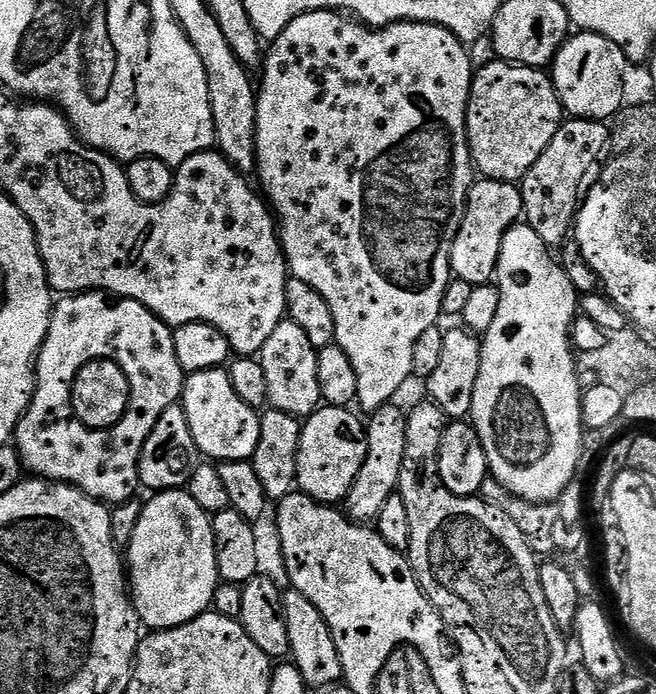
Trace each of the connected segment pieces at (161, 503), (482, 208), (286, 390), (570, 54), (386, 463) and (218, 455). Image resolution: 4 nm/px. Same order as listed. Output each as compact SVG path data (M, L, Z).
M186 490L157 492L151 498L153 500L149 504L141 507L138 526L134 526L134 534L126 545L126 576L141 625L148 630L177 628L212 608L216 585L221 583L216 565L212 516L204 512Z
M480 178L468 189L462 215L448 249L453 277L470 285L487 284L496 275L500 242L506 230L523 217L524 203L519 187L507 180Z
M285 318L278 326L274 326L274 334L266 338L258 354L262 375L266 378L268 404L271 407L297 418L307 418L321 407L317 351L310 338L306 338L302 328L294 321Z
M581 31L569 35L568 39L556 49L556 55L550 65L552 85L556 87L556 93L565 113L572 118L599 120L601 122L615 117L625 103L624 72L620 69L620 64L622 65L621 49L617 48L615 44L611 44L606 38L593 32Z
M389 402L367 417L368 453L362 462L362 470L358 470L358 478L354 478L342 501L343 511L350 520L375 522L386 498L397 495L402 458L406 454L406 412L403 407L396 406Z
M211 368L191 373L184 381L182 397L186 422L190 422L190 434L195 451L212 462L221 460L251 461L258 446L260 416L234 390L224 368Z

